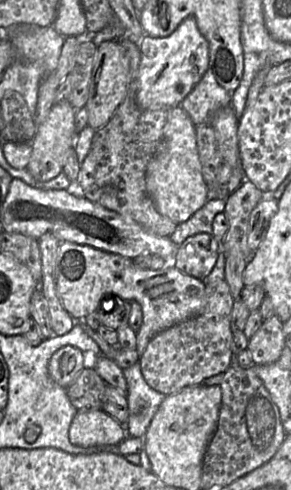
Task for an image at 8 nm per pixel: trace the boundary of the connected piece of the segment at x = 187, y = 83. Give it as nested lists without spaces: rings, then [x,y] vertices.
[[[193,16],[185,18],[168,37],[151,37],[147,34],[139,42],[141,60],[137,105],[144,110],[170,109],[180,106],[209,69],[209,45],[200,33]]]

